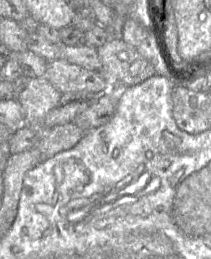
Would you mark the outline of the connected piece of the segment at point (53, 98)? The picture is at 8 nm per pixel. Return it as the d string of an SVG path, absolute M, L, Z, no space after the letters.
M45 77L30 79L17 97L24 112L24 124L40 125L45 116L58 106L61 97L62 94Z

